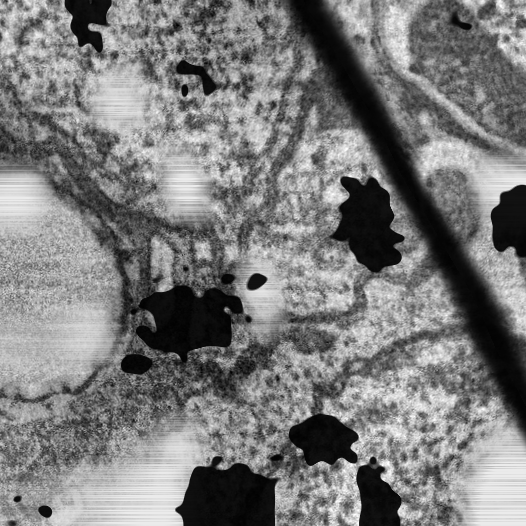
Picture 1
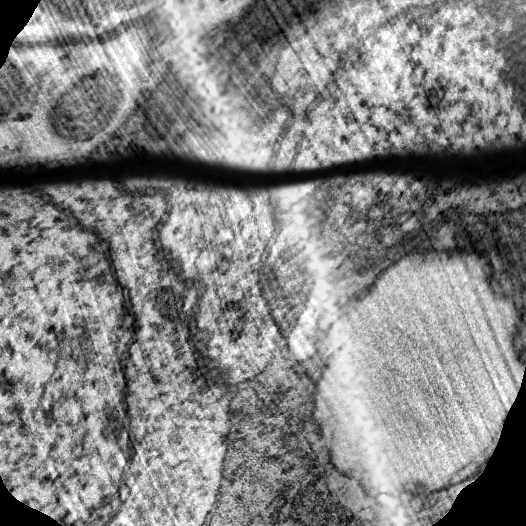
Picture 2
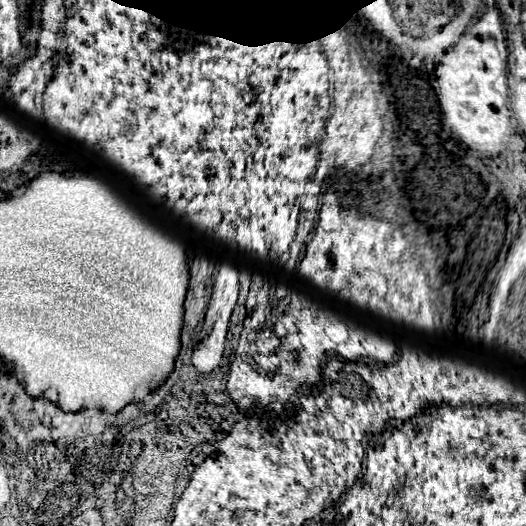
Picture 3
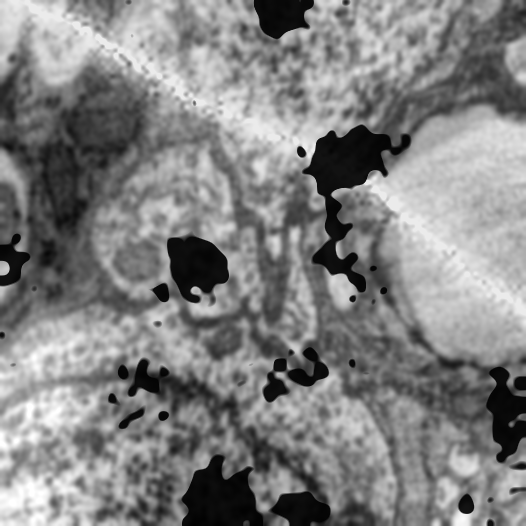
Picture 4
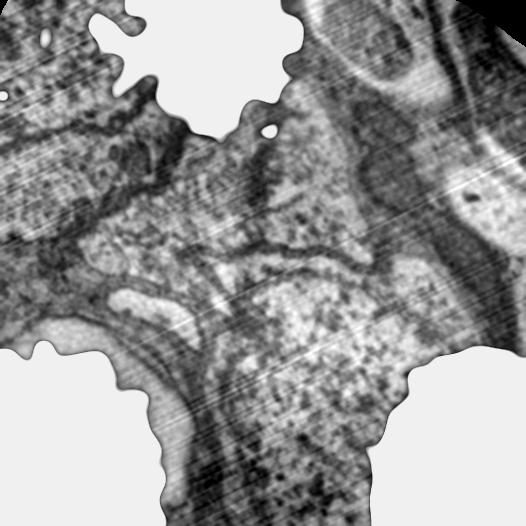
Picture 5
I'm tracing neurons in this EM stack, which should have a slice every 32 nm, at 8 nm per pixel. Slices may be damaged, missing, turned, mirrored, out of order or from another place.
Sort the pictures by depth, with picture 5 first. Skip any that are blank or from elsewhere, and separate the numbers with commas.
5, 2, 3, 1, 4

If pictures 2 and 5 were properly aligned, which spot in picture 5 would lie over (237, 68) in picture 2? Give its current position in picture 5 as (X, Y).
(405, 218)

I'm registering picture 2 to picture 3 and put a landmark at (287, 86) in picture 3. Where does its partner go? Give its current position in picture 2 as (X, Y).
(402, 65)

